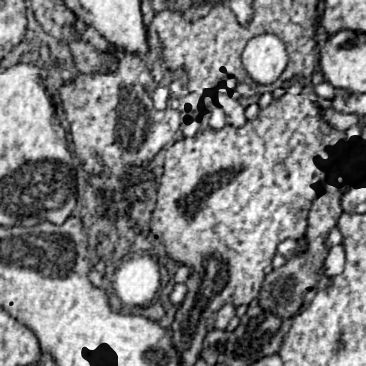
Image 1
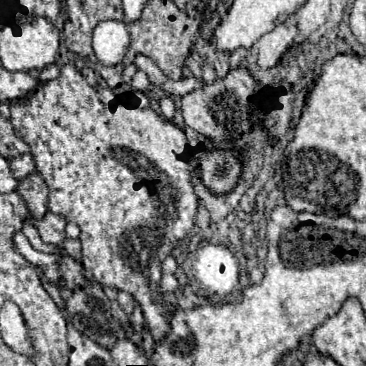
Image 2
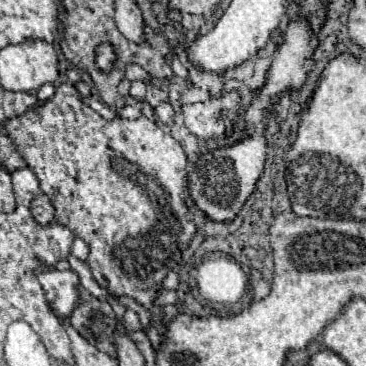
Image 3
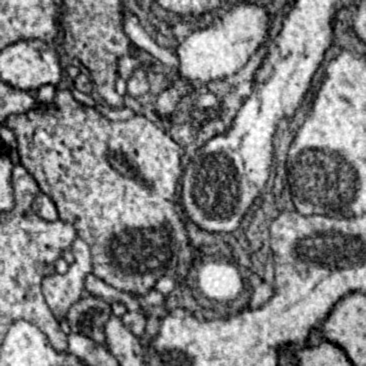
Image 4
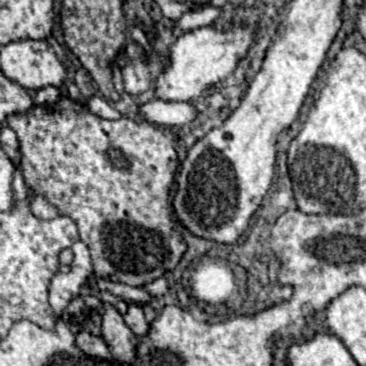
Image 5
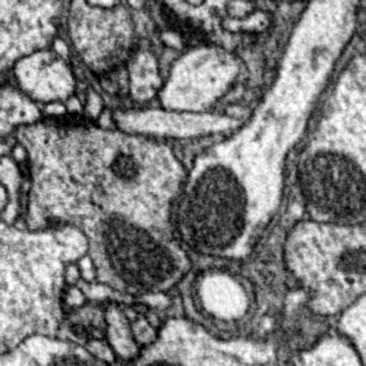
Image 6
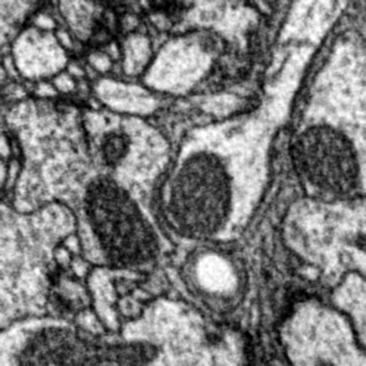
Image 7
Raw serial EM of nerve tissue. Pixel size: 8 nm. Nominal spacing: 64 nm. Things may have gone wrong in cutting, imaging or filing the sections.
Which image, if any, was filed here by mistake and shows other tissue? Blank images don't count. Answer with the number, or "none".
none

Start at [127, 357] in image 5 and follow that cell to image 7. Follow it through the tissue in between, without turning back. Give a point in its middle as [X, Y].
[100, 281]

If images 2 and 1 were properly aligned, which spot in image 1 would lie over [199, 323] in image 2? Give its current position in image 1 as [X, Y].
[150, 334]

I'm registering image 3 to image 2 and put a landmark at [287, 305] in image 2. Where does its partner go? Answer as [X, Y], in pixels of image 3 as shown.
[295, 313]

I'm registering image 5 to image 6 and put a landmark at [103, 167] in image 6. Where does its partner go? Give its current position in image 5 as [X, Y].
[93, 155]

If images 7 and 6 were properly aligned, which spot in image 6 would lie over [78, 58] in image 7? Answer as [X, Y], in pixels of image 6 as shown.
[87, 79]

